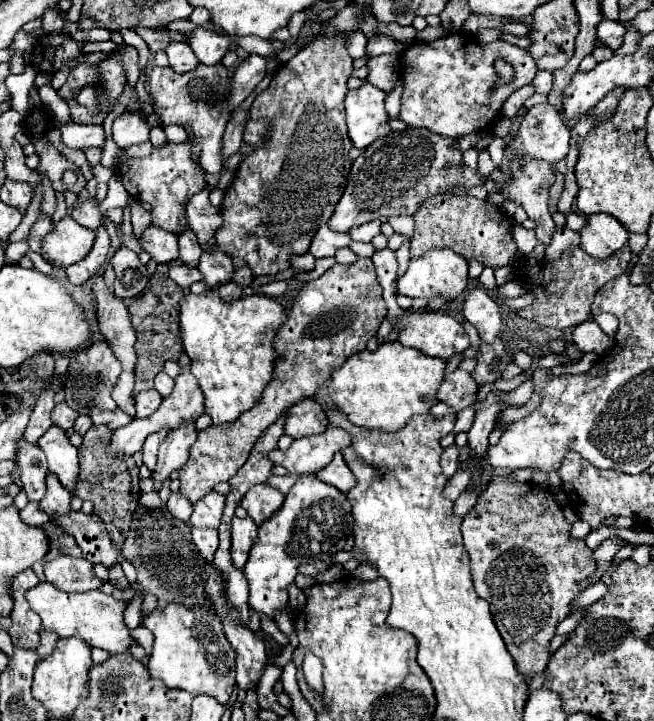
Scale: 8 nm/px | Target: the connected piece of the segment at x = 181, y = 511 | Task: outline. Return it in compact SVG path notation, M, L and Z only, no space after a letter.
M176 492L176 494L170 494L170 500L168 500L168 512L174 516L174 518L178 518L178 520L182 520L184 524L188 524L188 520L190 520L190 516L192 516L192 504L188 504L188 500L184 500L184 496L178 496L180 492Z

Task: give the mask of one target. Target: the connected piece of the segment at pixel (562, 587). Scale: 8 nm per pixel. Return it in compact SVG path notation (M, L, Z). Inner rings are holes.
M494 478L462 522L476 592L488 600L494 624L526 680L544 672L550 658L546 646L558 622L570 614L574 596L588 586L588 576L596 570L592 550L570 536L572 524L552 498L548 486Z

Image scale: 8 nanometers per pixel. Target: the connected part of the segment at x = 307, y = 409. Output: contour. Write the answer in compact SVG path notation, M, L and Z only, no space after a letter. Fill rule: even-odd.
M306 398L288 410L288 420L284 430L292 438L302 438L310 434L322 434L326 426L328 420L324 408L314 398Z

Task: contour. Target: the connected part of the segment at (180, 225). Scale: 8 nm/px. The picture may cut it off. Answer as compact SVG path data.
M192 140L182 144L164 144L152 150L148 158L124 158L116 166L116 176L124 184L126 192L138 200L152 204L152 224L172 234L182 234L188 228L186 202L204 190L204 170L192 158Z

